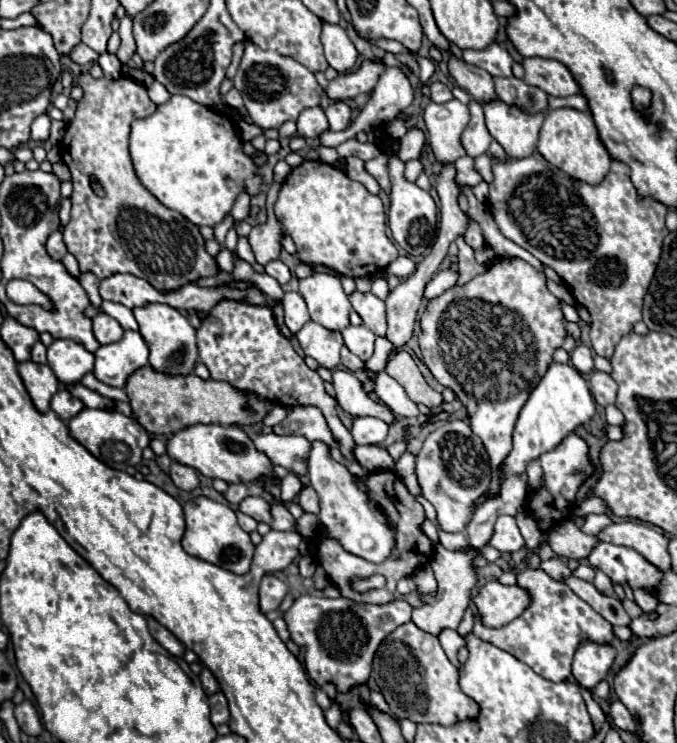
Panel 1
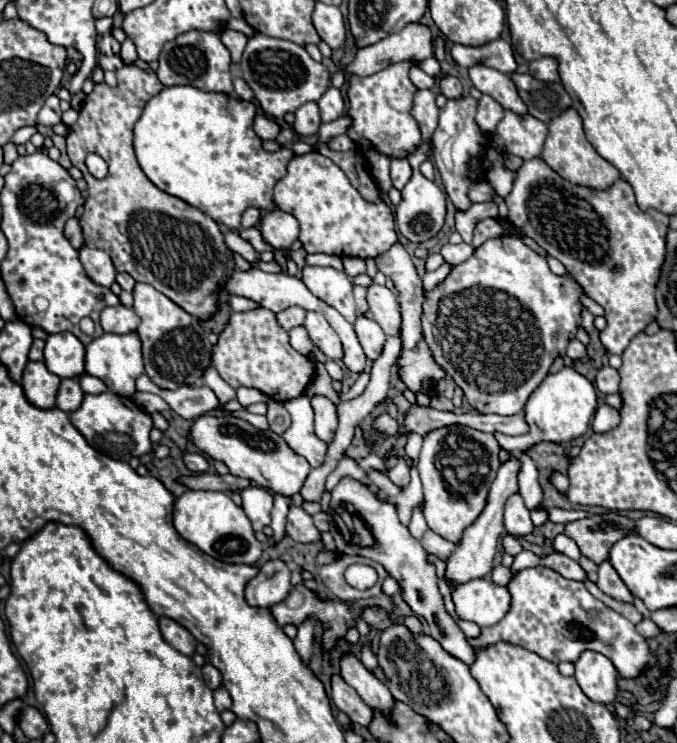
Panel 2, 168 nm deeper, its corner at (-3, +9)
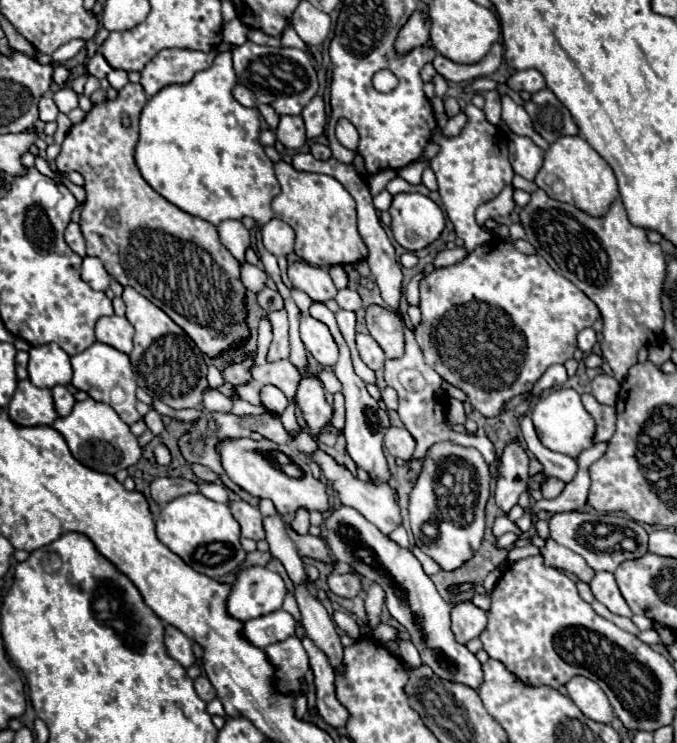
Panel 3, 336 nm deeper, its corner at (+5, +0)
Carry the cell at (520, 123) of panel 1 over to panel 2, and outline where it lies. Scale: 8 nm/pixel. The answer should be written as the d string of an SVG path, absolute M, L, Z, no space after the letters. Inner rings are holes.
M505 111L493 133L493 141L505 153L517 155L521 159L533 159L541 155L545 135L547 125L533 115L515 115L513 111Z

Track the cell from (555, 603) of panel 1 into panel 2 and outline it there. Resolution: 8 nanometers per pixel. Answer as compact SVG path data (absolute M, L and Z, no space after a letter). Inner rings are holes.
M539 565L517 571L509 583L509 589L513 599L511 611L499 623L483 627L479 637L469 639L473 647L479 649L497 641L507 641L529 649L551 663L575 663L585 649L591 649L607 655L621 677L635 677L645 667L655 663L645 637L635 631L635 625L595 599L581 581L565 579L559 573Z

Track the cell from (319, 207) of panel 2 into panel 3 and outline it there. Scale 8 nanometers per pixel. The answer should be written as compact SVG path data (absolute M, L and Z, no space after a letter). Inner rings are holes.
M287 162L275 164L275 176L281 184L281 194L273 198L271 206L275 218L287 222L295 234L295 254L319 268L355 264L367 258L367 246L357 232L355 200L351 194L331 176L297 172Z

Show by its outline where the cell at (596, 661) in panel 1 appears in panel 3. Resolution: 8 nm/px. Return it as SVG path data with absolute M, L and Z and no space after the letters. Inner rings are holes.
M577 676L565 688L567 688L569 698L577 704L577 708L587 718L601 722L601 724L611 724L611 720L615 718L613 708L609 704L605 692L593 680Z

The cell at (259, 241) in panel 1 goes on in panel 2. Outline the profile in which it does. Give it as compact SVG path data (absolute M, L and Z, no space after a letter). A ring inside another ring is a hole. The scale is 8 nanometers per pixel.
M273 209L267 211L259 223L263 241L275 249L289 249L299 237L299 223L291 213Z

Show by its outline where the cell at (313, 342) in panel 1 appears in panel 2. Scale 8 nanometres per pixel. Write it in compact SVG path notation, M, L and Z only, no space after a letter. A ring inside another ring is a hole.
M309 311L307 317L305 317L303 327L307 329L311 343L313 343L325 357L335 359L335 361L343 357L341 341L339 341L337 333L331 329L331 325L327 323L327 319L325 319L321 313Z

